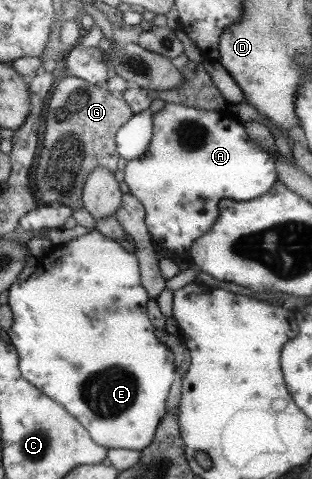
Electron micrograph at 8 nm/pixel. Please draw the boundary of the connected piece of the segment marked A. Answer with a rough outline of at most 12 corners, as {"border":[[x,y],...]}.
{"border":[[182,102],[124,181],[160,251],[189,259],[221,199],[277,163],[226,112]]}

